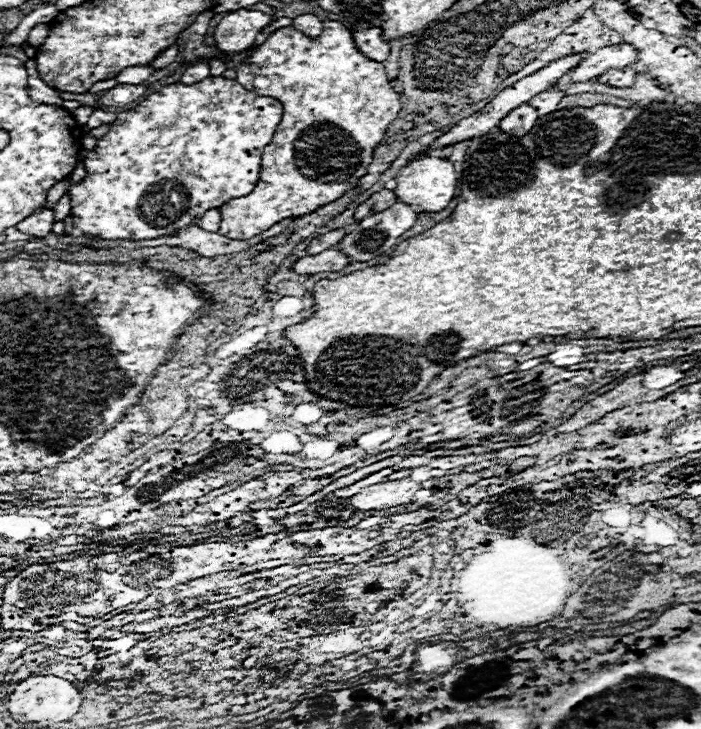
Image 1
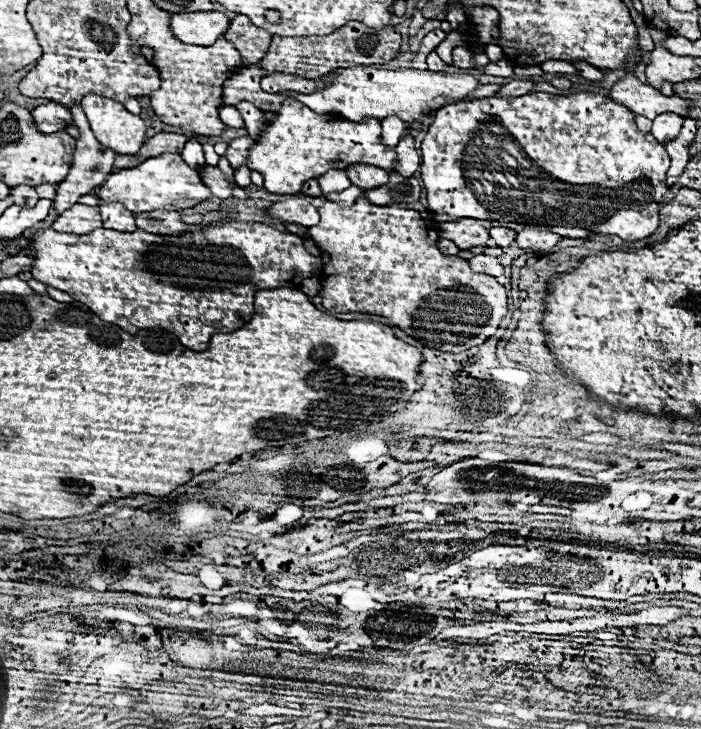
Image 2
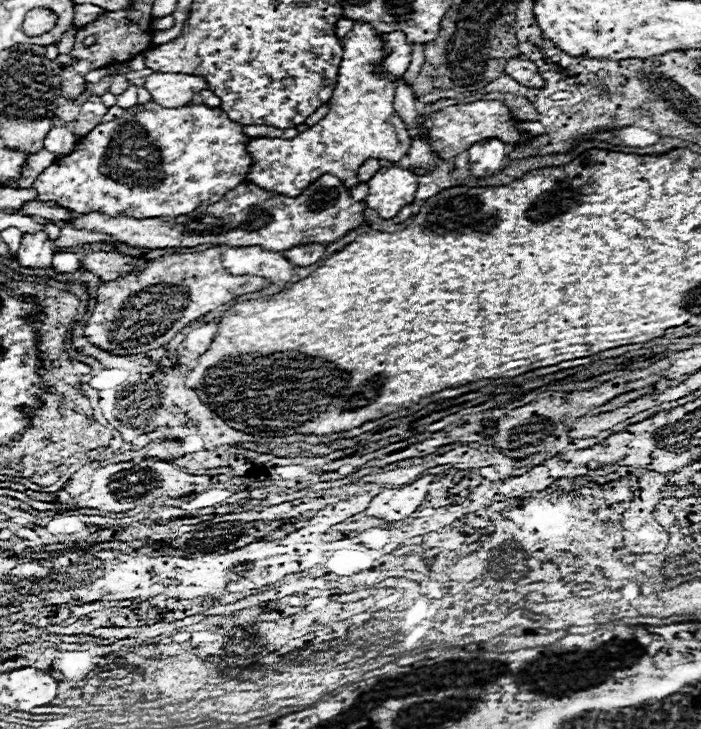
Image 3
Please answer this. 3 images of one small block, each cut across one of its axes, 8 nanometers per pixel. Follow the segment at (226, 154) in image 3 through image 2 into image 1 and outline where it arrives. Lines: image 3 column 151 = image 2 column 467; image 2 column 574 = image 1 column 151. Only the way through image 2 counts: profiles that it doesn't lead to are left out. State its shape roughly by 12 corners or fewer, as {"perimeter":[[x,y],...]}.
{"perimeter":[[210,76],[118,114],[70,188],[100,240],[246,196],[278,100]]}

